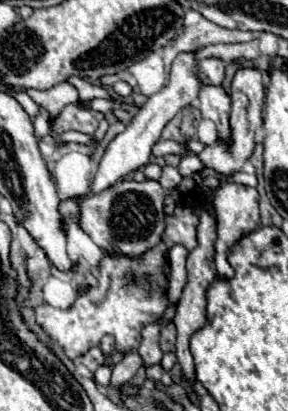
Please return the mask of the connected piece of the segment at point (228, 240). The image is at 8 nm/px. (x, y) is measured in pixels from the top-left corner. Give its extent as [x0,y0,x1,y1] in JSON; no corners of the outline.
[214,182,260,280]

